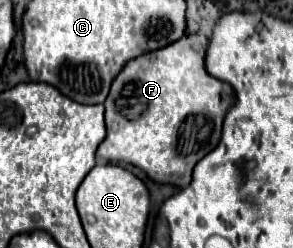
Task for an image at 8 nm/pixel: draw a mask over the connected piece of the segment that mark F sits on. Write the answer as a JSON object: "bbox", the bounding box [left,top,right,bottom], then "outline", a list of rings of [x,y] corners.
{"bbox":[96,33,234,187],"outline":[[[194,33],[128,61],[104,101],[108,131],[96,155],[140,167],[156,183],[186,187],[194,165],[220,143],[222,121],[234,101],[232,87],[206,73],[206,47],[208,37]]]}

